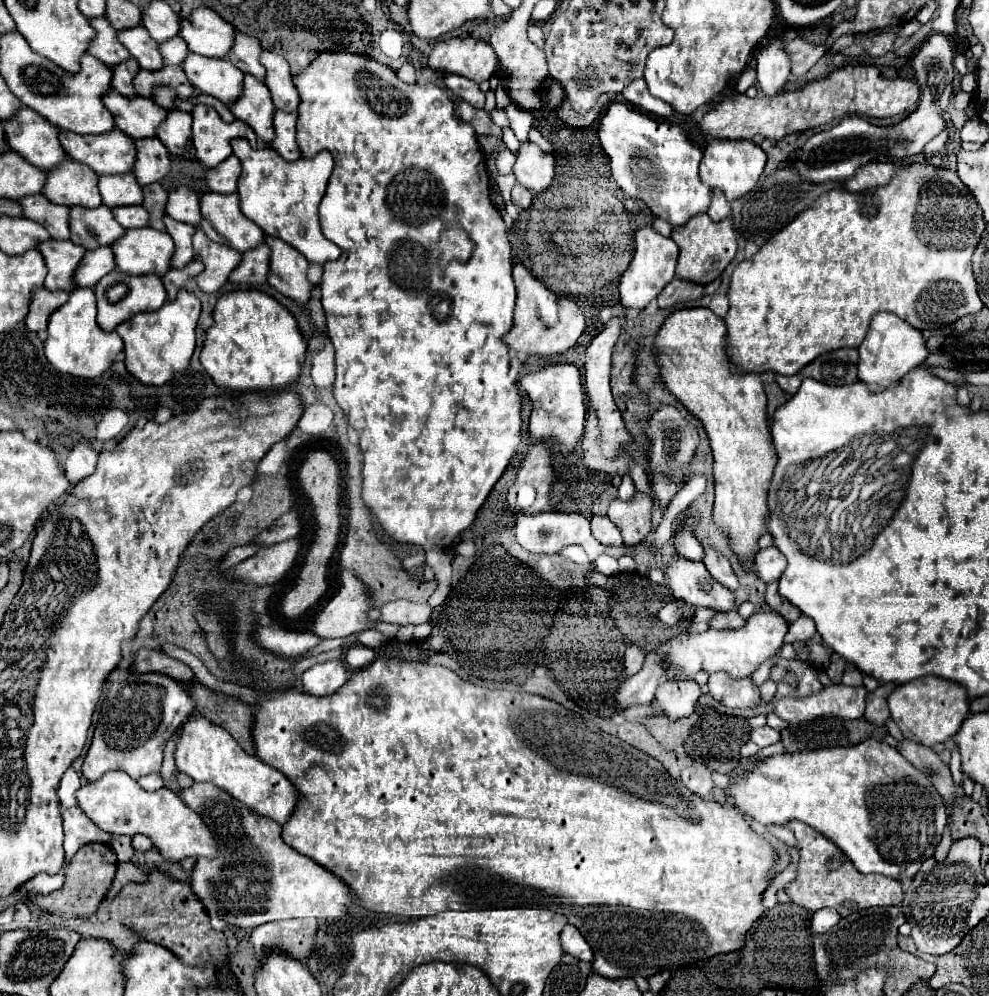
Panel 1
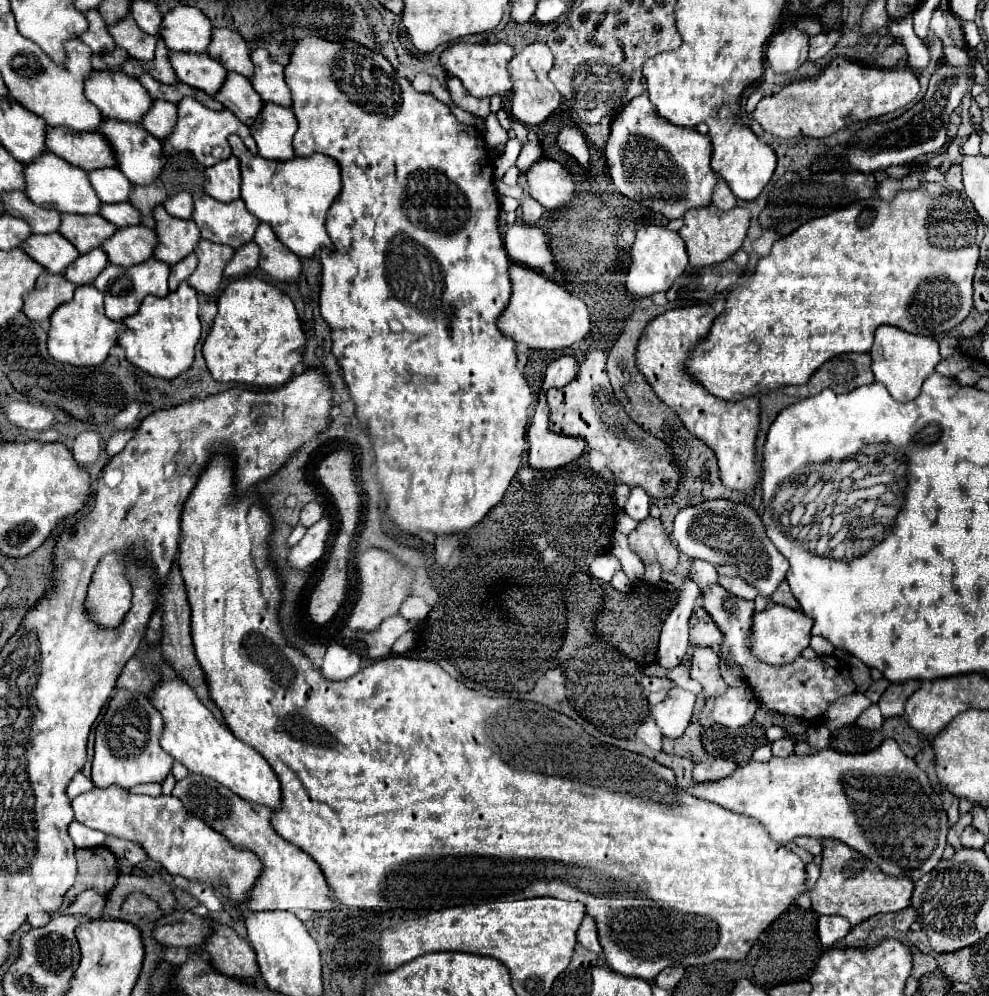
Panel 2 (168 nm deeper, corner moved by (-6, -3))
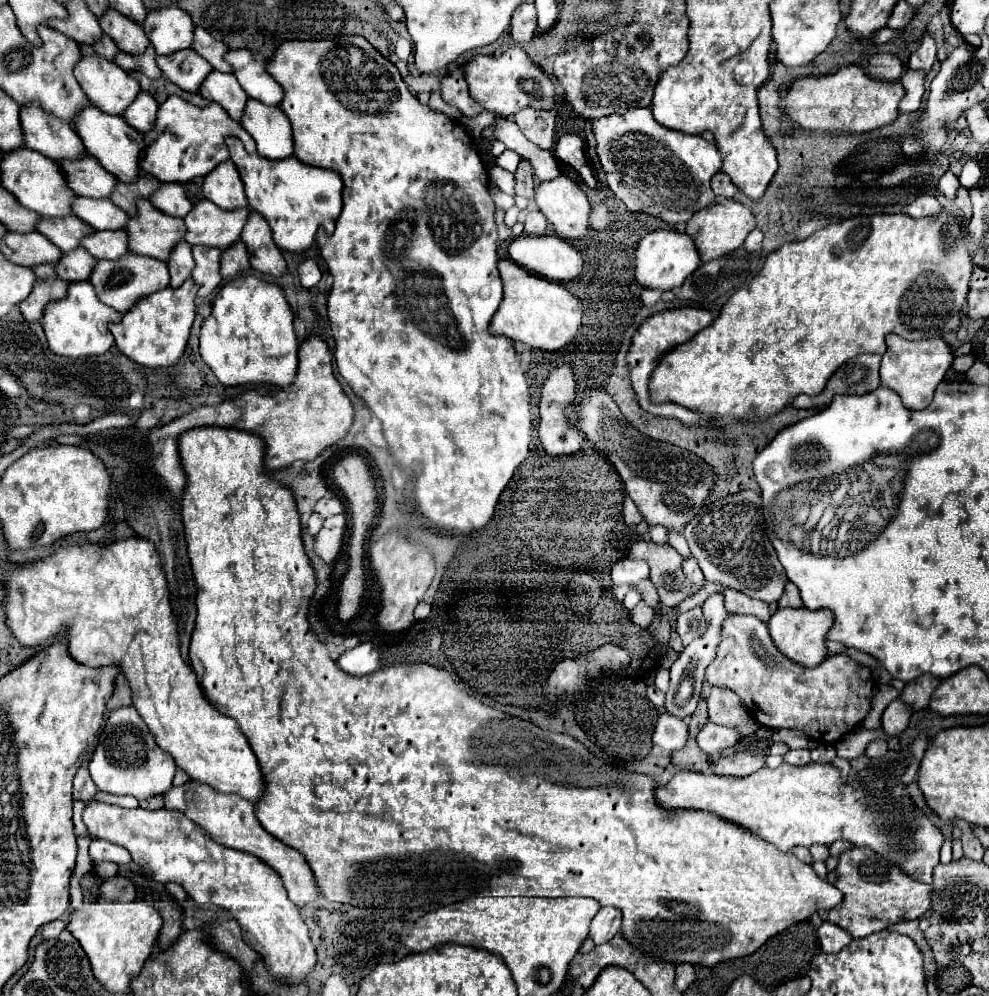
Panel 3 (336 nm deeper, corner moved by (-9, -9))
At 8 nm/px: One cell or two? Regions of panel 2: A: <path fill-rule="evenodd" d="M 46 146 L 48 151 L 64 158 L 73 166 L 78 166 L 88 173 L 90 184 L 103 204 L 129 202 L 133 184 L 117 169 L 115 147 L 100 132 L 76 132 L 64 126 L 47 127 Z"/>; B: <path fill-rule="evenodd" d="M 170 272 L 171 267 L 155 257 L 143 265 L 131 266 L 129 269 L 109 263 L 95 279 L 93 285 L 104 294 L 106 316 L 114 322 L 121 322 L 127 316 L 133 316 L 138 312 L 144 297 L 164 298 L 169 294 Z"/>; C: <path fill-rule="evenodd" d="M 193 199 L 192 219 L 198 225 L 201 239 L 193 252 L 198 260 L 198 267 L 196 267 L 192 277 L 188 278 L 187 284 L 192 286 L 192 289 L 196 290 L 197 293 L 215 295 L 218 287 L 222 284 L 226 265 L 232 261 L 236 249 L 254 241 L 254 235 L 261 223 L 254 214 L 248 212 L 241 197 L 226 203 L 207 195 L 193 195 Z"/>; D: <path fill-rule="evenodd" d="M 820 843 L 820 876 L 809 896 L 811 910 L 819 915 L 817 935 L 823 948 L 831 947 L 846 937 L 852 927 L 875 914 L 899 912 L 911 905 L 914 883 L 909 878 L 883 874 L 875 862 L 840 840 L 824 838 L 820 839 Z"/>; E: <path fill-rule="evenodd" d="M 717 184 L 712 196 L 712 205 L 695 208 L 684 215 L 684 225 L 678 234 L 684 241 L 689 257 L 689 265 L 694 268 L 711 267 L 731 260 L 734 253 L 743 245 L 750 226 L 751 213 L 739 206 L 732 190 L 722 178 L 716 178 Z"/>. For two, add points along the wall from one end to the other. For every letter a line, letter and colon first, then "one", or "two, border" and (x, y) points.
A: two, border (116, 167), (95, 169), (88, 173)
B: one
C: two, border (201, 239), (231, 245), (235, 249)
D: two, border (819, 915), (842, 915), (852, 926)
E: two, border (712, 204), (720, 212), (725, 212), (738, 206)

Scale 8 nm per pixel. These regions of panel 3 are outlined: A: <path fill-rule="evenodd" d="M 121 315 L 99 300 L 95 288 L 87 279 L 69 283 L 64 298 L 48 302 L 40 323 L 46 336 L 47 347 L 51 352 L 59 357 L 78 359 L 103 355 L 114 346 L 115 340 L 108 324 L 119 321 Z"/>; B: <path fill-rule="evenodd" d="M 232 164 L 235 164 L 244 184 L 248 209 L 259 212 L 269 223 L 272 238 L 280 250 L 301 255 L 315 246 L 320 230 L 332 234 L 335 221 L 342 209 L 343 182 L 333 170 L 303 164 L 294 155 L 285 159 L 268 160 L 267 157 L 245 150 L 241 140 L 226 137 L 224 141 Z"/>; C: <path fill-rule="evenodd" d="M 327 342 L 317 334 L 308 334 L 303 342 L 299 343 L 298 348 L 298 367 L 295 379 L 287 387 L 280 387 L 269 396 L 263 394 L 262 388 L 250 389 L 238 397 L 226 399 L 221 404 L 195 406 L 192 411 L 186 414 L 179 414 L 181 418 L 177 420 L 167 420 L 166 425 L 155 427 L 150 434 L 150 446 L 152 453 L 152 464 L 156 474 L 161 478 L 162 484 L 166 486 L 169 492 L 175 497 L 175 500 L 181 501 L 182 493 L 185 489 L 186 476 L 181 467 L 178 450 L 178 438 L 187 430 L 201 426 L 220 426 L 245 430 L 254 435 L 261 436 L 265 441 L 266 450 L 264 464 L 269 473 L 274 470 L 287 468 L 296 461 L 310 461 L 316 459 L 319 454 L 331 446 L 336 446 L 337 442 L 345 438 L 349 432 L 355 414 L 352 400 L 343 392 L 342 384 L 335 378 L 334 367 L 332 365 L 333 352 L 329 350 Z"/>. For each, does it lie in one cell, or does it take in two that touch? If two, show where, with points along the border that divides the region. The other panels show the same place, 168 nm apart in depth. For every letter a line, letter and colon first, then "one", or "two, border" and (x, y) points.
A: one
B: one
C: one

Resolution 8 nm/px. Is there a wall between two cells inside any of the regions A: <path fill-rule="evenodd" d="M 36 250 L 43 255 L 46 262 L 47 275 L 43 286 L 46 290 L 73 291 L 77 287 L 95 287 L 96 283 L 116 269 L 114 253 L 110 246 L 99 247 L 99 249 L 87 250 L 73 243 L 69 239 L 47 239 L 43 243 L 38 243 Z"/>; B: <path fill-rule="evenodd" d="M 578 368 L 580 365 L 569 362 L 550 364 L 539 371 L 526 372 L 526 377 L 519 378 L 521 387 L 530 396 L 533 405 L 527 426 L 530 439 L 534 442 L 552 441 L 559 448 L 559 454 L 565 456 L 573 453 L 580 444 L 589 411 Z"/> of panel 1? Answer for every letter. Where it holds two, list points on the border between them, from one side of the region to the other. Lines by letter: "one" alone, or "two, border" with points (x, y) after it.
A: two, border (87, 250), (81, 257), (72, 275), (75, 285)
B: one

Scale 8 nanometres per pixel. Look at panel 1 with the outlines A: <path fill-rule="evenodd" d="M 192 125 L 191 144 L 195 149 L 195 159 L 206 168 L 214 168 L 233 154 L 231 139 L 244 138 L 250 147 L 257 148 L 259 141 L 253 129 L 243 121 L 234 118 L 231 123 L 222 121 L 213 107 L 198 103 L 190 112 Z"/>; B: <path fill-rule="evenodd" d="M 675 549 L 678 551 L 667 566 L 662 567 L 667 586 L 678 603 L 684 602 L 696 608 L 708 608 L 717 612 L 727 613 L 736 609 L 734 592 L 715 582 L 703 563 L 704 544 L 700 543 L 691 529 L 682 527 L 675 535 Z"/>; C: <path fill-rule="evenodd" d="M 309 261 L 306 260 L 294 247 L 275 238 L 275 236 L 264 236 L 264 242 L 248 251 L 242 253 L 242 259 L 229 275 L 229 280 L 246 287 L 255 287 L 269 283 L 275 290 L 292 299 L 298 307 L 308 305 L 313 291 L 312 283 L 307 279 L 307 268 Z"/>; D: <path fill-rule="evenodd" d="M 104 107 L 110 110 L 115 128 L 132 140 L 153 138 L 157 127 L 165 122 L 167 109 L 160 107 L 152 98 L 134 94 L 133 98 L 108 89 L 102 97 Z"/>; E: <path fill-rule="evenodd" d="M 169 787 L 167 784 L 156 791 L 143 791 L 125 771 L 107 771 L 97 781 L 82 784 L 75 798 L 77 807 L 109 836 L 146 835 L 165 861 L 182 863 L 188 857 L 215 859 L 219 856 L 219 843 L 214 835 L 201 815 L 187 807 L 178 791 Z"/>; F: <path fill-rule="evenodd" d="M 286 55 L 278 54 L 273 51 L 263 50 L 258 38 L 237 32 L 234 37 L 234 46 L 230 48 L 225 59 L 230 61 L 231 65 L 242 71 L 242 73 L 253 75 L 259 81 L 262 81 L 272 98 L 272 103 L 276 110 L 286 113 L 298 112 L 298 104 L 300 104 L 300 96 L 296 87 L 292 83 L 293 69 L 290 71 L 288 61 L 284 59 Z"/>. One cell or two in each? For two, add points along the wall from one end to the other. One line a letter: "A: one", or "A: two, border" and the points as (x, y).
A: one
B: two, border (677, 556), (690, 560), (702, 562)
C: two, border (264, 242), (270, 251), (269, 268), (266, 273), (267, 282)
D: one
E: one
F: two, border (262, 49), (258, 60), (265, 71), (263, 81)

